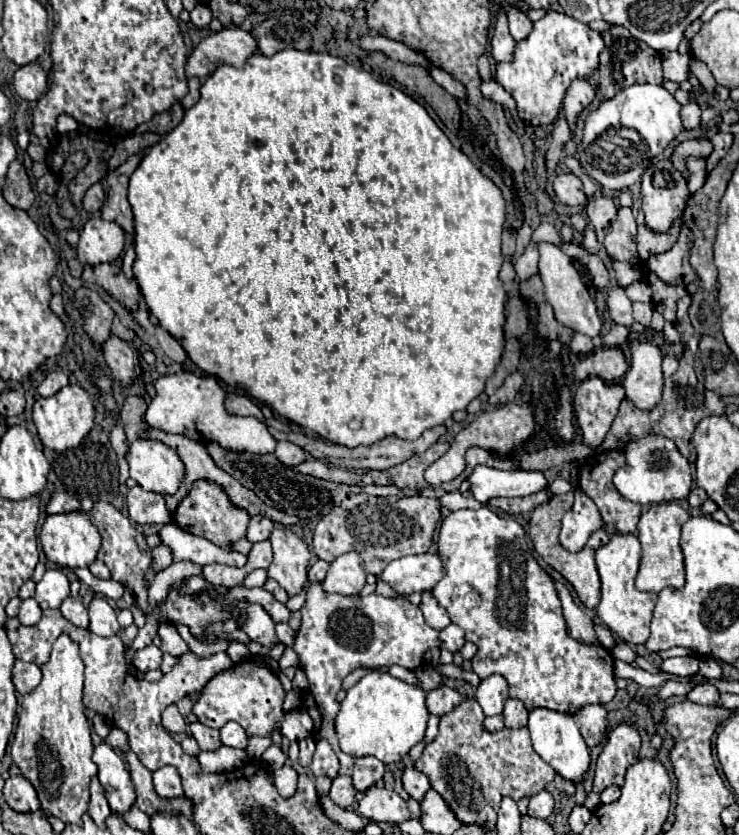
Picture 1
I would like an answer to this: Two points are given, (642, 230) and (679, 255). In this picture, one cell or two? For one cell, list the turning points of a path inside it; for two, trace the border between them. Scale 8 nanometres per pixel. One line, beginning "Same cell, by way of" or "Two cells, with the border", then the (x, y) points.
Two cells, with the border (646, 263), (651, 257), (660, 256), (660, 254), (673, 248), (673, 245), (678, 241), (682, 224)

